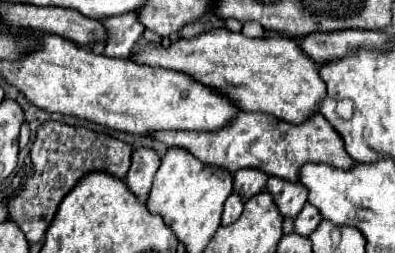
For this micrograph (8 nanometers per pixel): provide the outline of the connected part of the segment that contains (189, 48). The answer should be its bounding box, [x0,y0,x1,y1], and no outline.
[133,27,325,125]

